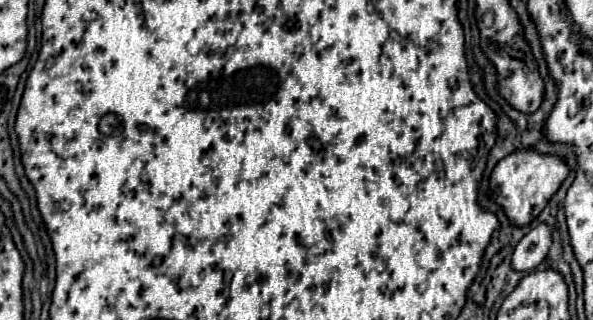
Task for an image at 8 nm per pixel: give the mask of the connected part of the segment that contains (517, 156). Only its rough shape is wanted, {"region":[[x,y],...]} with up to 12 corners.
{"region":[[515,150],[489,176],[489,196],[527,226],[569,174],[557,156]]}

